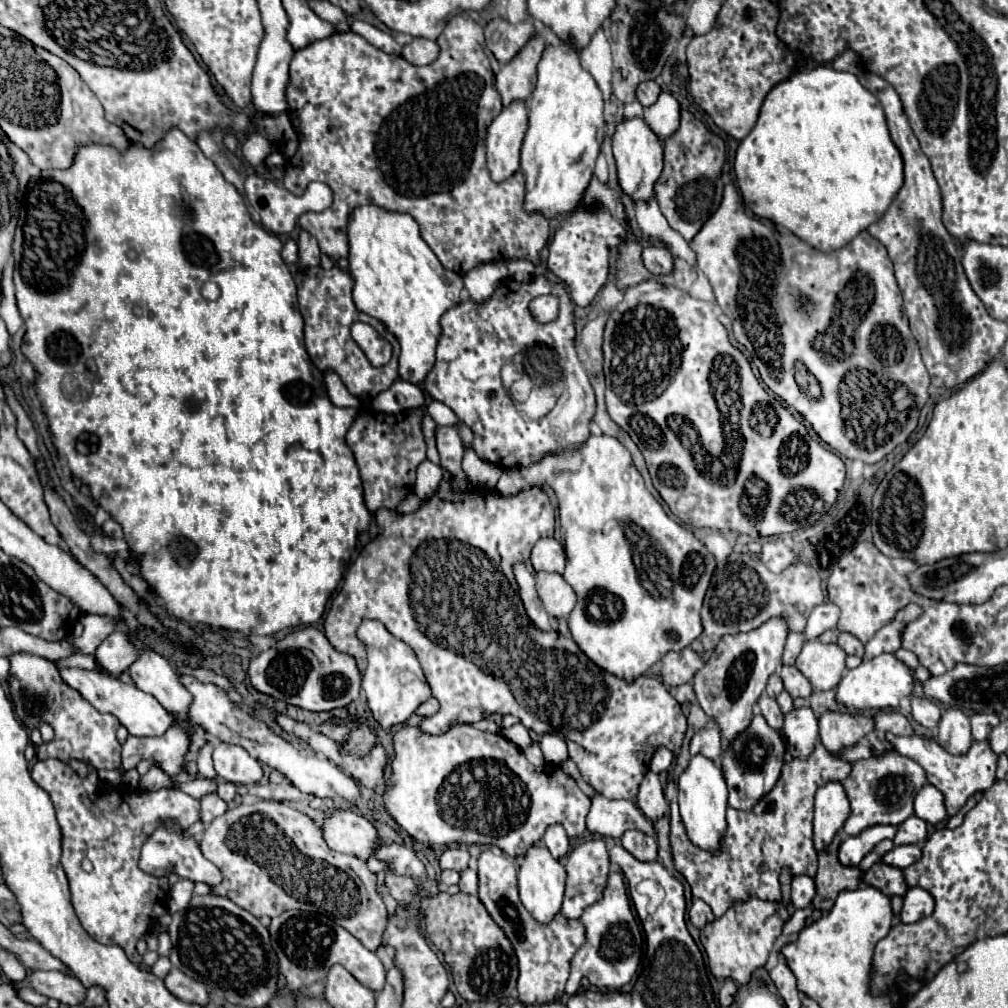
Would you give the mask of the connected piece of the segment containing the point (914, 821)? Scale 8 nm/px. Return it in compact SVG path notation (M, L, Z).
M909 817L905 823L897 827L897 835L893 839L895 845L915 845L927 839L927 823L919 817Z

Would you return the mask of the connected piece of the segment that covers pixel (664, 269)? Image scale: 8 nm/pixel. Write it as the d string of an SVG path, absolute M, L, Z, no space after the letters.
M645 247L643 249L643 263L653 275L669 275L675 269L673 255L665 247Z

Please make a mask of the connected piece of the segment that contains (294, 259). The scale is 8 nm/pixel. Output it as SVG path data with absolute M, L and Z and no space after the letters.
M291 237L287 239L287 243L285 243L283 251L281 251L281 257L283 257L283 261L287 265L297 265L299 263L299 247L297 247L297 243Z

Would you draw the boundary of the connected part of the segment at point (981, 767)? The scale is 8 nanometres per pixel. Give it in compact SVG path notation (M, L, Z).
M887 735L887 739L895 745L895 751L905 755L905 757L911 757L913 761L917 761L925 771L927 771L927 781L931 785L935 785L943 797L945 797L945 809L947 809L947 815L953 817L961 811L961 807L977 793L977 791L985 791L989 789L993 783L995 783L995 769L997 769L997 755L993 755L991 747L987 741L973 741L971 749L967 755L961 755L961 757L955 757L955 755L949 755L943 747L939 747L937 741L933 739L927 739L927 737L895 737L895 735Z

